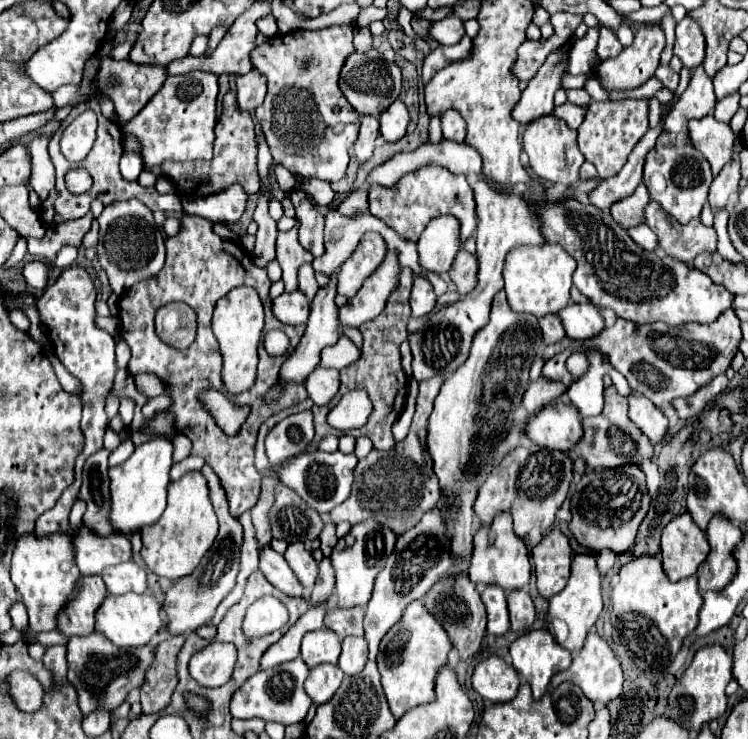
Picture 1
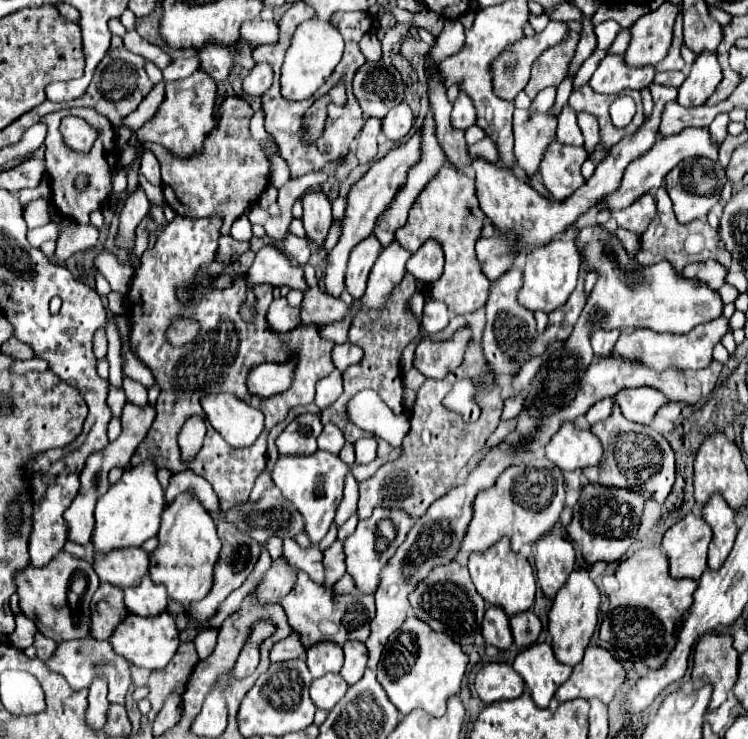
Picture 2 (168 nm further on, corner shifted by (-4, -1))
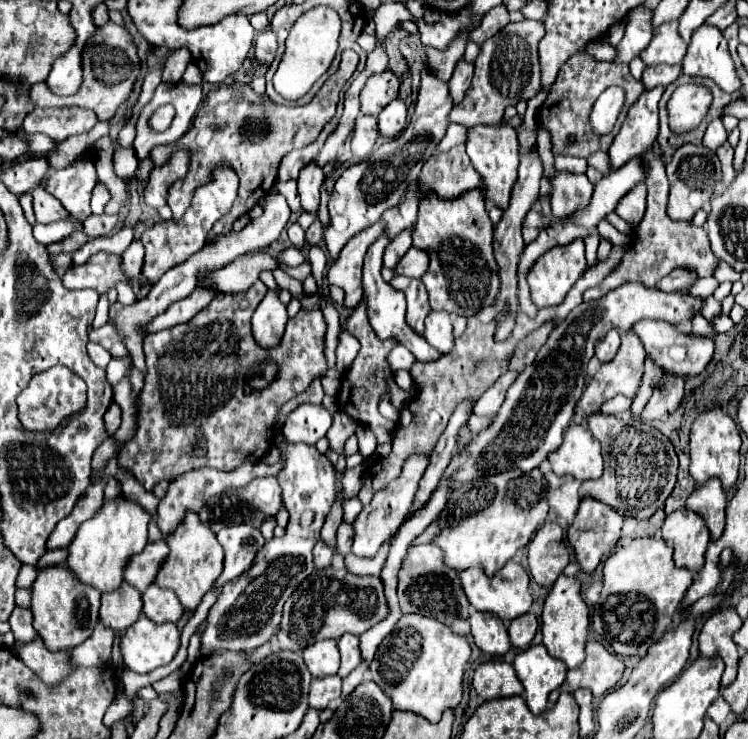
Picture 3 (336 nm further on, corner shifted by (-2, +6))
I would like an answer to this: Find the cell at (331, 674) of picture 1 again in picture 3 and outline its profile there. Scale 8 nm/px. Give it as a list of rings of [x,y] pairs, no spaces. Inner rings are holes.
[[[338,675],[312,679],[310,685],[310,707],[312,709],[326,709],[332,701],[336,701],[342,693],[342,679]]]

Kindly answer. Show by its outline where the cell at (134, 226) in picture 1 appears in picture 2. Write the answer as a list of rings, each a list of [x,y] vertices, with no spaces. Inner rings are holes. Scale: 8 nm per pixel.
[[[136,188],[134,194],[126,200],[124,210],[120,212],[120,224],[118,224],[118,238],[116,238],[116,246],[130,252],[134,246],[134,232],[136,226],[142,222],[142,218],[148,214],[150,202],[146,198],[144,188]]]

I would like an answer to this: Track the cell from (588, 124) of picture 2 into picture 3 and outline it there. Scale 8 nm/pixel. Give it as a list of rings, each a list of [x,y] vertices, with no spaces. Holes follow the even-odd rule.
[[[602,151],[592,153],[592,155],[588,157],[588,165],[596,167],[596,169],[598,169],[598,171],[602,171],[604,175],[608,175],[608,173],[610,173],[610,167],[608,167],[608,155],[606,155],[606,153],[602,153]]]

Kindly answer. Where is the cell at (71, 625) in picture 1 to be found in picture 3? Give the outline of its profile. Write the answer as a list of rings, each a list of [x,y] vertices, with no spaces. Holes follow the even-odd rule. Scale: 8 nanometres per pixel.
[[[122,583],[118,589],[102,595],[100,621],[116,633],[130,627],[130,623],[138,619],[140,611],[142,611],[140,591],[130,587],[128,583]]]

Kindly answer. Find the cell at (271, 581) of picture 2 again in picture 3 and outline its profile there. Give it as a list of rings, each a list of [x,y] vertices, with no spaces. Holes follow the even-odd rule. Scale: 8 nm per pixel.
[[[280,443],[276,447],[280,449],[280,461],[284,463],[276,479],[282,487],[284,507],[290,513],[286,535],[268,541],[262,551],[258,551],[252,567],[244,573],[246,589],[230,589],[230,583],[222,587],[218,601],[208,613],[208,627],[202,633],[202,655],[206,657],[222,649],[252,651],[264,645],[278,631],[282,607],[294,587],[314,571],[312,547],[320,539],[320,529],[336,497],[334,465],[308,443]]]

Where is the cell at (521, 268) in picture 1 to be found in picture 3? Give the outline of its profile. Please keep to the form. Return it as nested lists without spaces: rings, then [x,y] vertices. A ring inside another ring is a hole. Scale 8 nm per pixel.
[[[574,239],[568,245],[556,245],[550,251],[546,251],[544,255],[540,255],[536,259],[536,263],[532,265],[532,269],[526,273],[534,305],[542,309],[542,307],[562,303],[566,293],[570,291],[570,287],[576,283],[576,279],[582,275],[584,269],[586,269],[586,259],[584,259],[584,243],[582,243],[582,239]]]

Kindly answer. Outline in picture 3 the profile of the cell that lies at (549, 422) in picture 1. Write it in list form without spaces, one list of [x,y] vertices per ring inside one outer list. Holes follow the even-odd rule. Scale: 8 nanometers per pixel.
[[[570,425],[558,451],[548,455],[556,475],[572,475],[578,481],[598,479],[602,475],[602,453],[598,439],[586,425]]]

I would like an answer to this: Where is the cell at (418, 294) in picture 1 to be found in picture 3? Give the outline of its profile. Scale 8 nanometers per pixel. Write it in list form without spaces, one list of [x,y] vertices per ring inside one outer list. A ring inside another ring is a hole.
[[[432,311],[426,317],[426,329],[424,329],[426,341],[436,347],[438,351],[446,353],[450,347],[454,347],[454,337],[452,337],[452,323],[450,315],[444,311]]]

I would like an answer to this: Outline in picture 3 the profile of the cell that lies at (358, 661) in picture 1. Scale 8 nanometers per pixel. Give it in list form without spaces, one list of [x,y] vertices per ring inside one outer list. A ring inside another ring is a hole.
[[[344,633],[338,639],[338,649],[340,649],[340,655],[342,655],[338,675],[344,679],[352,669],[356,669],[360,665],[360,639],[358,639],[358,635]]]

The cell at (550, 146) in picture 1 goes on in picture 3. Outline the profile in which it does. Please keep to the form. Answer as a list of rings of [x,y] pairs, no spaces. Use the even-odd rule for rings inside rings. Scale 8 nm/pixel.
[[[554,171],[554,177],[550,179],[552,195],[550,205],[558,219],[570,215],[578,207],[588,205],[592,197],[594,185],[588,181],[586,175],[572,175],[570,171]]]

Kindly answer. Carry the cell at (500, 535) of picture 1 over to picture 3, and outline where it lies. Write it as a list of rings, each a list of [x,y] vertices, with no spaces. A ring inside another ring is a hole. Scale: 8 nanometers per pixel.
[[[508,561],[502,571],[496,571],[494,577],[488,577],[484,573],[484,569],[480,567],[470,567],[458,573],[460,581],[462,581],[462,589],[466,591],[472,607],[476,607],[476,611],[490,611],[494,615],[498,615],[504,623],[510,623],[512,619],[516,619],[518,615],[524,615],[530,605],[532,605],[532,595],[530,595],[530,575],[526,573],[526,569],[520,563]]]

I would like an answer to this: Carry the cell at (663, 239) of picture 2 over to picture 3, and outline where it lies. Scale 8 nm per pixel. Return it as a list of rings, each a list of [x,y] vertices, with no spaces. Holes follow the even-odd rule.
[[[652,151],[646,155],[646,161],[648,161],[648,179],[646,179],[648,209],[646,209],[646,215],[640,221],[640,225],[636,227],[634,241],[632,241],[630,249],[624,253],[622,261],[612,269],[612,273],[608,273],[604,277],[604,281],[598,287],[584,291],[586,301],[600,299],[602,295],[606,295],[606,291],[610,291],[610,289],[614,289],[630,279],[642,279],[642,283],[646,283],[648,287],[656,287],[656,283],[676,267],[690,267],[700,277],[712,277],[716,267],[718,267],[718,259],[710,251],[708,235],[706,235],[704,227],[694,227],[690,221],[686,221],[686,223],[672,221],[668,217],[668,213],[666,213],[668,179],[666,179],[664,163],[660,161],[660,157]]]

